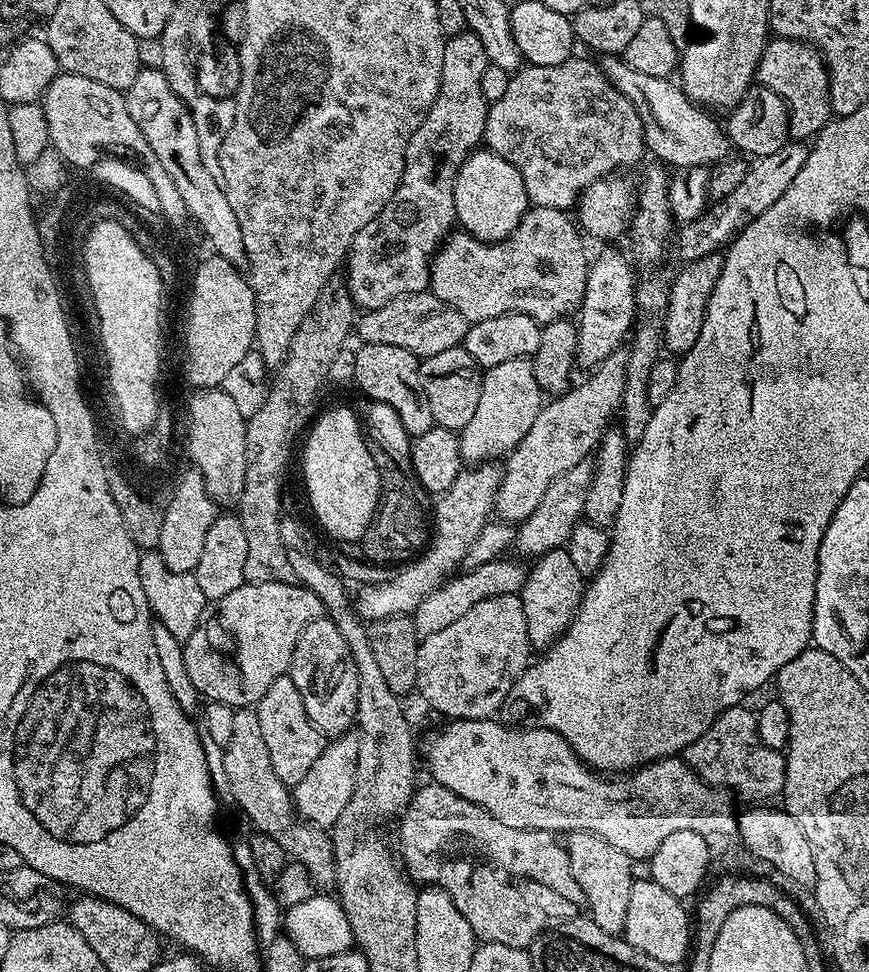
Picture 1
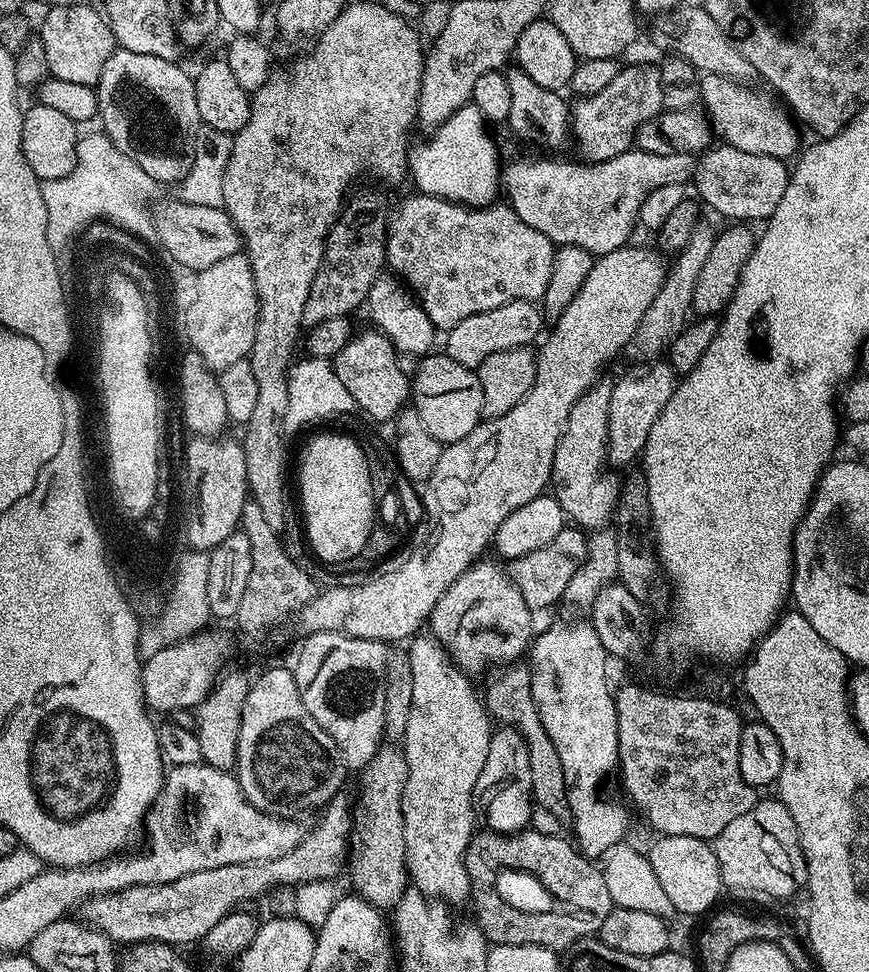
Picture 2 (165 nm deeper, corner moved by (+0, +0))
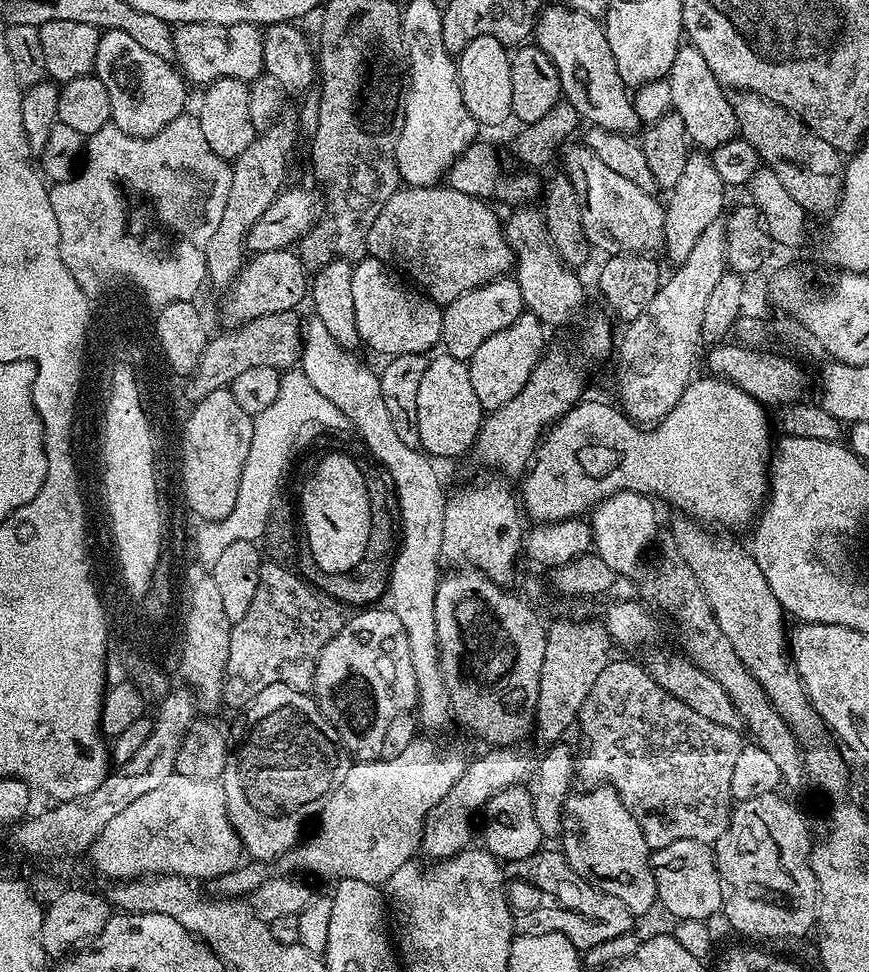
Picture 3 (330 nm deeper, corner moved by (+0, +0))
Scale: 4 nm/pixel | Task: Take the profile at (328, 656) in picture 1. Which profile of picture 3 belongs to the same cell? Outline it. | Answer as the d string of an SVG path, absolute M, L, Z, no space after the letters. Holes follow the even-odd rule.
M368 606L357 616L349 615L344 621L342 630L338 630L338 634L334 638L330 638L330 642L326 642L326 646L322 650L322 654L316 663L316 673L312 679L311 691L314 693L314 699L317 706L320 707L320 713L324 715L330 722L330 726L334 726L334 730L338 730L340 741L349 753L357 761L361 760L378 760L382 757L382 738L386 738L386 726L390 726L393 718L398 718L400 712L412 712L418 704L418 693L416 690L416 679L414 678L414 662L410 658L410 638L406 638L406 630L402 626L402 622L398 622L398 614L392 612L391 607L384 606Z

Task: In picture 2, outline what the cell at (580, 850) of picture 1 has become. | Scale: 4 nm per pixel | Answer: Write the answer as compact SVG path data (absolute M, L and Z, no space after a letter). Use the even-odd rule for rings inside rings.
M516 662L511 666L501 667L497 672L500 673L489 682L488 689L482 692L482 703L493 721L519 728L530 754L530 782L535 807L554 814L554 818L562 822L571 821L562 762L558 758L558 750L554 750L554 742L550 742L550 734L546 734L546 726L542 726L542 718L538 718L534 694L530 690L528 668L523 663Z

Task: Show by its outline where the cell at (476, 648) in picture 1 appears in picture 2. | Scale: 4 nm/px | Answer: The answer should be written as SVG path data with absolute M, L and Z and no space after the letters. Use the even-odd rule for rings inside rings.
M488 559L471 564L454 586L438 598L438 606L434 606L430 617L431 635L465 674L484 672L491 664L508 666L519 661L529 651L534 636L533 609L526 606L526 598L522 598L518 586L508 577L505 565Z

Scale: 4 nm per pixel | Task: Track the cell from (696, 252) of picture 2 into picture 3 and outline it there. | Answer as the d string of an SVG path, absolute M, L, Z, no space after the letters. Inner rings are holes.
M693 150L690 158L686 158L686 167L682 170L682 178L678 178L675 187L670 190L672 196L666 200L664 210L664 241L668 248L668 256L673 265L679 266L686 258L690 258L690 250L702 238L702 232L711 224L721 219L720 211L724 208L724 192L726 185L714 168L711 155L704 150Z

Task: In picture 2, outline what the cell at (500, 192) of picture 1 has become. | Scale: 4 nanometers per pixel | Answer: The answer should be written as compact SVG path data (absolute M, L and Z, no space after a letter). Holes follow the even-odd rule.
M469 102L461 106L457 112L450 114L446 122L442 122L431 133L425 144L420 144L408 153L408 171L410 180L416 183L415 191L425 196L440 196L444 200L452 200L456 204L466 204L469 208L487 208L502 192L502 159L494 141L488 137L489 125L484 116Z

